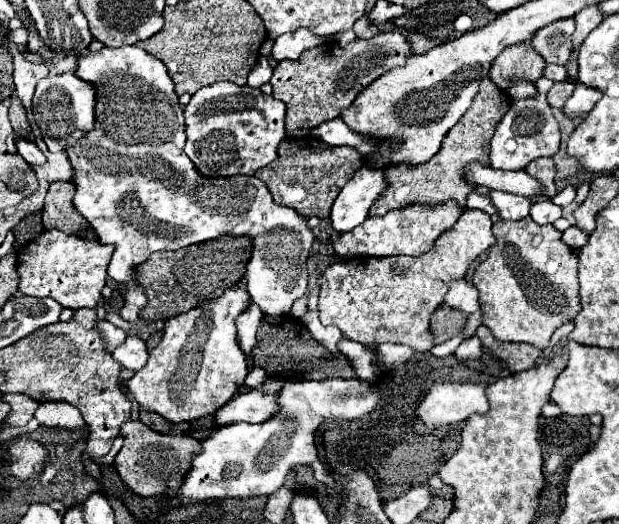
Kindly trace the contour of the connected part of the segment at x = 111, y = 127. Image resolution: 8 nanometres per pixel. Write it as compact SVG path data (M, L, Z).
M103 47L101 51L79 55L75 75L95 87L97 103L95 127L65 151L73 167L73 205L95 229L99 243L115 245L113 259L109 263L109 277L125 287L125 303L119 309L119 315L131 323L139 321L139 313L147 305L147 295L137 281L137 267L145 263L151 253L177 251L225 233L249 235L253 241L253 255L245 275L251 299L261 307L265 315L287 315L293 301L303 297L307 291L305 263L315 239L307 227L307 219L299 217L293 209L275 205L269 189L257 177L235 175L227 179L205 179L197 173L191 159L183 153L185 119L179 97L173 89L173 81L167 75L165 65L141 47Z

